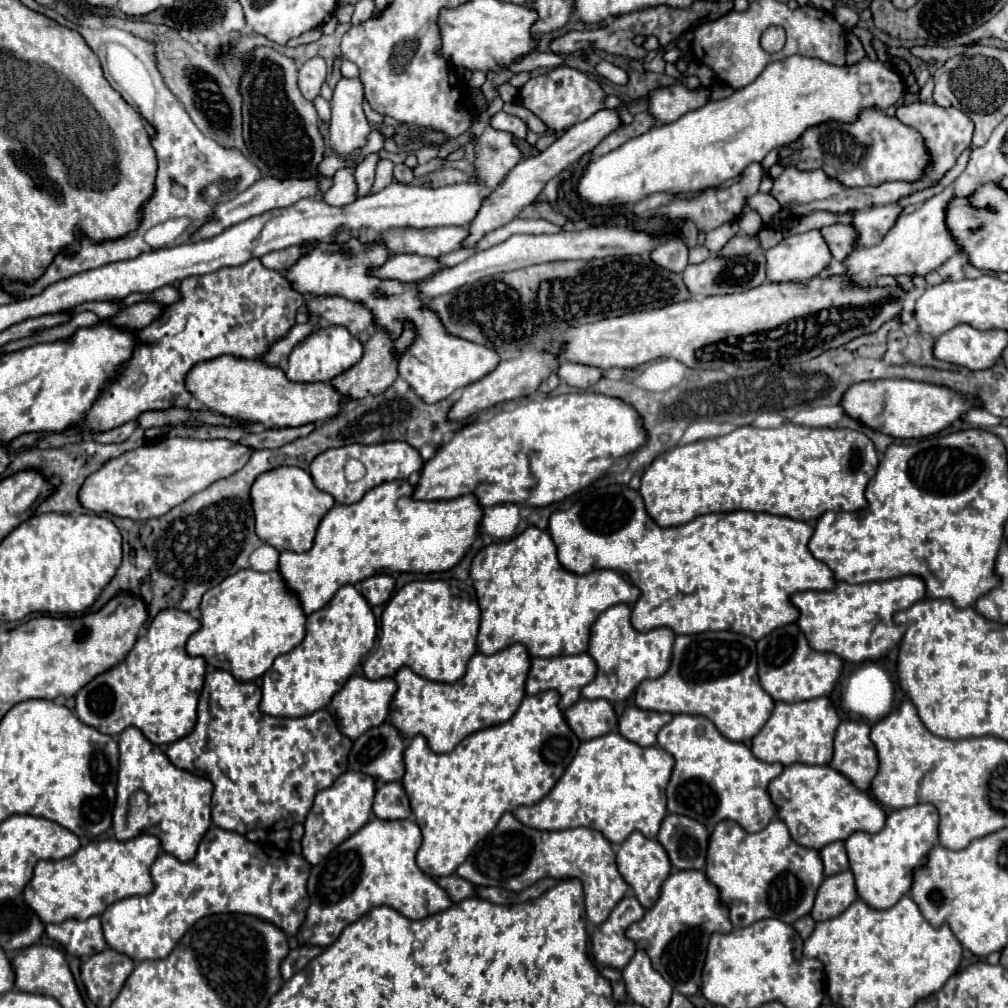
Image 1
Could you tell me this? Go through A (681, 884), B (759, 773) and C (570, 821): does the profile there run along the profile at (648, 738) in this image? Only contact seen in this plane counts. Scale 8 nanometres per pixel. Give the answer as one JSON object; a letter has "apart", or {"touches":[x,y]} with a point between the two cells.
{"A":"apart","B":{"touches":[661,728]},"C":{"touches":[635,742]}}

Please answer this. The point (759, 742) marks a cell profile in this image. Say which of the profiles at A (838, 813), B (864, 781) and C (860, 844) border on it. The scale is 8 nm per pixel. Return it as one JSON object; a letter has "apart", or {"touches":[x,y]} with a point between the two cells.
{"A":{"touches":[806,763]},"B":{"touches":[833,742]},"C":"apart"}

